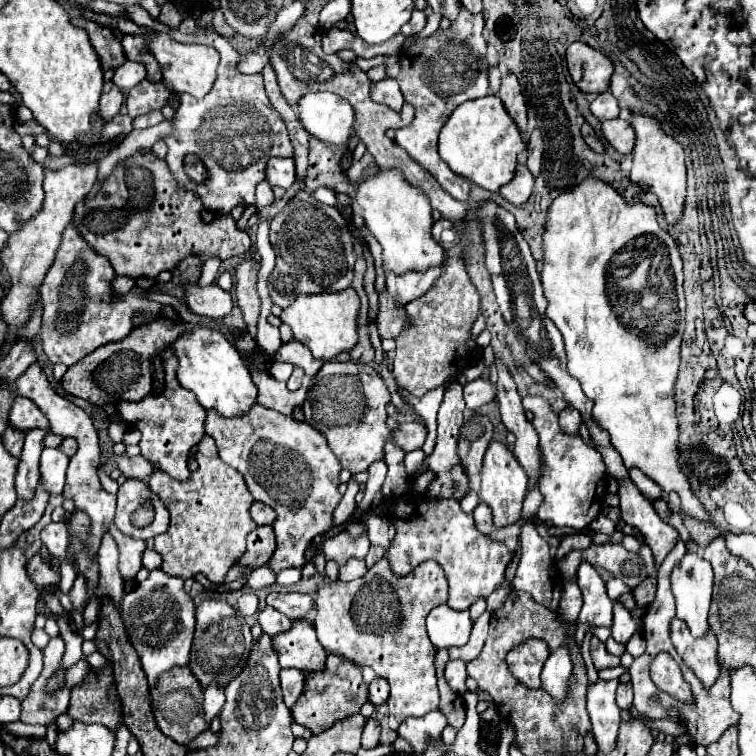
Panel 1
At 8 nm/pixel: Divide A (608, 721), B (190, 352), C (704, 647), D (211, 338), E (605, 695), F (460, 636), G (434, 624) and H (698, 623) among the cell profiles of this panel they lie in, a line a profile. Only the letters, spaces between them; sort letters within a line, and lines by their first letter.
A E
B D
C
F G
H

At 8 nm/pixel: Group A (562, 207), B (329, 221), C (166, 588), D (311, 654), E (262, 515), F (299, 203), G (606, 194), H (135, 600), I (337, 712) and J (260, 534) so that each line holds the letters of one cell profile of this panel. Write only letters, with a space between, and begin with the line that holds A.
A G
B F
C H
D
E
I
J

